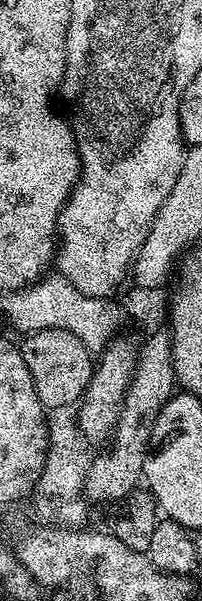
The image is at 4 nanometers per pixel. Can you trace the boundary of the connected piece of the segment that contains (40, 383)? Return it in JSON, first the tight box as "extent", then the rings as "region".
{"extent":[19,329,94,411],"region":[[[51,329],[36,331],[33,334],[27,335],[23,341],[24,346],[21,345],[19,351],[24,358],[26,368],[30,372],[32,388],[36,391],[40,403],[49,411],[60,407],[75,407],[83,399],[86,388],[92,379],[94,369],[94,356],[86,348],[86,344],[78,336],[72,335],[69,331]]]}

